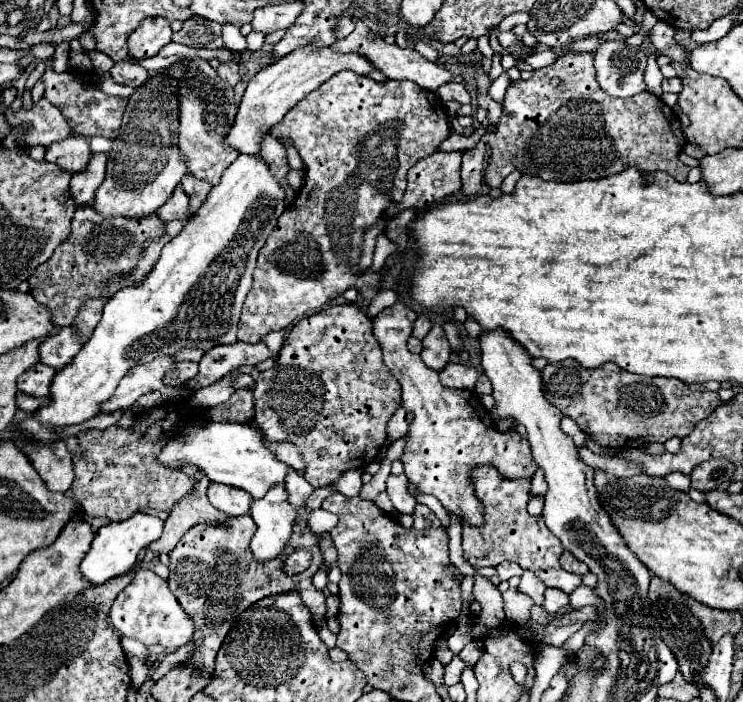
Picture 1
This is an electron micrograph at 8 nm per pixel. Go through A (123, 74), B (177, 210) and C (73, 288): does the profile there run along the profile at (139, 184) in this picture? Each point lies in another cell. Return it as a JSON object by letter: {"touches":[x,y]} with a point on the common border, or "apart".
{"A":{"touches":[144,83]},"B":{"touches":[166,199]},"C":{"touches":[119,216]}}

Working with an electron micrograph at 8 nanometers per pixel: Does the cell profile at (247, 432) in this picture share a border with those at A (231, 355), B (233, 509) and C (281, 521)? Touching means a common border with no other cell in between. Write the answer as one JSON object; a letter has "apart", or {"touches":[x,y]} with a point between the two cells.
{"A":"apart","B":{"touches":[233,486]},"C":{"touches":[267,490]}}

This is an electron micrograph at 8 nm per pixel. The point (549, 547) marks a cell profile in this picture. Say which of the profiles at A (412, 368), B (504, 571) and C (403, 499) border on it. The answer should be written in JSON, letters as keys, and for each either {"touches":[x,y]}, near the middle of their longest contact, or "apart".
{"A":{"touches":[478,497]},"B":{"touches":[512,562]},"C":"apart"}

